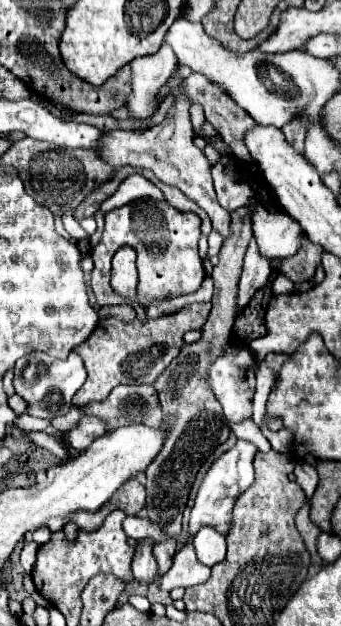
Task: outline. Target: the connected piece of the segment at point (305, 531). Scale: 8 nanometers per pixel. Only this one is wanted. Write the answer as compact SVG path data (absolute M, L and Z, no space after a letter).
M307 502L307 504L299 510L299 514L297 514L297 518L295 518L295 524L297 524L297 530L299 530L301 538L305 540L305 546L307 546L307 550L309 550L309 554L311 554L311 562L321 566L323 560L321 560L319 554L317 554L317 536L321 534L321 528L311 522L311 518L309 518L309 508L311 508L311 504Z

